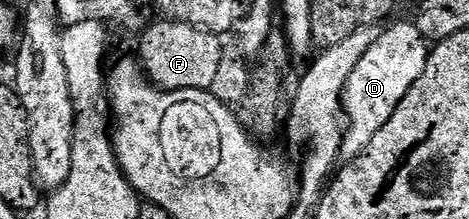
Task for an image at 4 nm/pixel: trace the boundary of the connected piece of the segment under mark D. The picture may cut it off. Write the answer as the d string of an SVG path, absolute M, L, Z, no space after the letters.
M413 22L396 23L388 29L383 28L371 47L364 53L363 59L356 63L348 79L345 81L340 96L340 109L344 111L348 127L339 140L339 152L346 157L351 157L359 153L371 142L372 136L380 129L393 115L395 107L402 101L404 95L411 89L412 83L423 74L429 57L428 43L420 35Z

